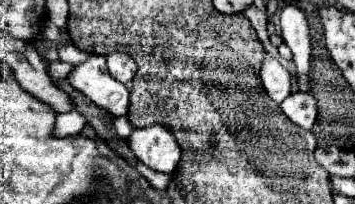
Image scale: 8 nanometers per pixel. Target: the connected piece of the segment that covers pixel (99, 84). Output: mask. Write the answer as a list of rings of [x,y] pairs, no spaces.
[[[89,55],[87,61],[71,69],[67,79],[77,91],[111,115],[127,115],[129,91],[123,83],[111,77],[103,55]]]

